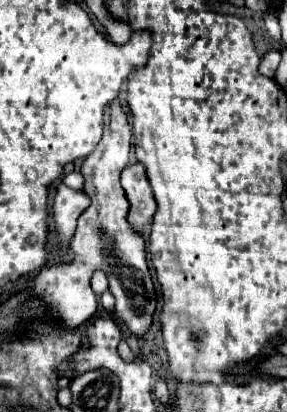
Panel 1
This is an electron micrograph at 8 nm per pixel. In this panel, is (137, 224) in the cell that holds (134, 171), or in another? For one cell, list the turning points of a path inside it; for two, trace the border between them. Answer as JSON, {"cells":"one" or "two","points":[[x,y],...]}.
{"cells":"one","points":[[130,191],[137,221]]}

